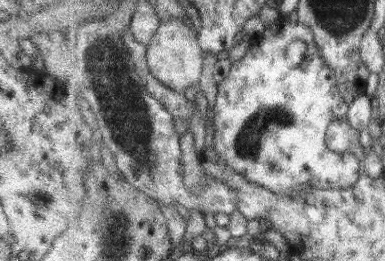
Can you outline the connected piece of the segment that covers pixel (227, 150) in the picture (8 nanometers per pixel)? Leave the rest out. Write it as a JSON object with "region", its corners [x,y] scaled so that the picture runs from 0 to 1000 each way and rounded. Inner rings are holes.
{"region":[[[732,73],[712,100],[694,103],[688,126],[657,142],[649,192],[634,222],[605,241],[597,287],[569,326],[553,563],[597,640],[719,739],[774,747],[795,732],[803,709],[829,709],[844,724],[906,720],[938,686],[943,625],[935,609],[904,602],[855,563],[852,513],[862,479],[904,448],[917,395],[904,387],[883,333],[875,264],[855,249],[836,203],[823,130],[805,96]],[[774,149],[795,161],[803,188],[782,245],[756,249],[740,234],[740,195],[751,195]]]}

